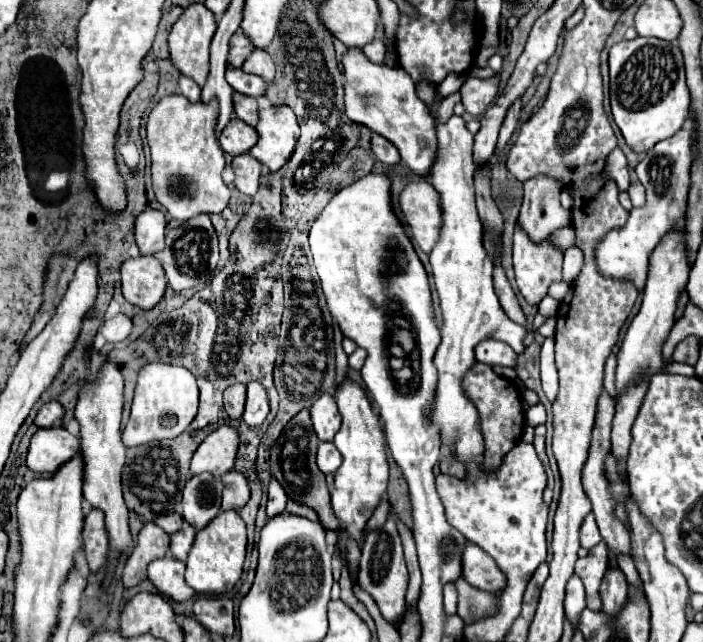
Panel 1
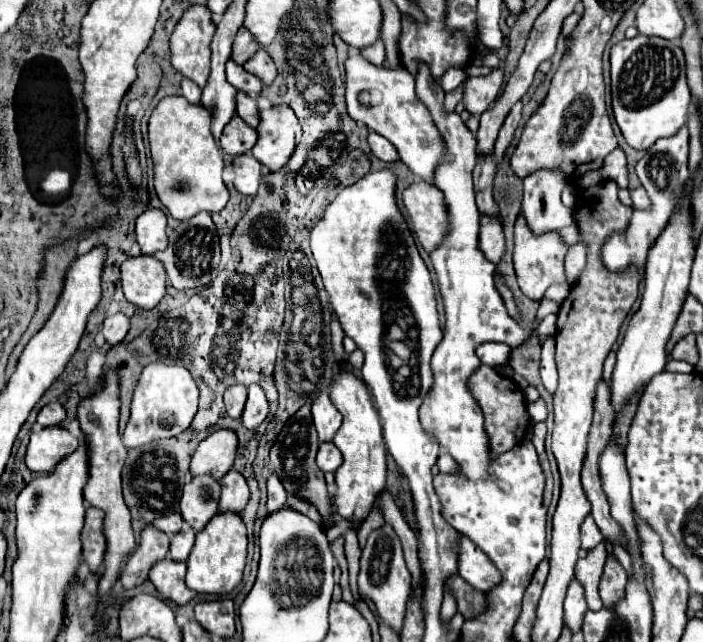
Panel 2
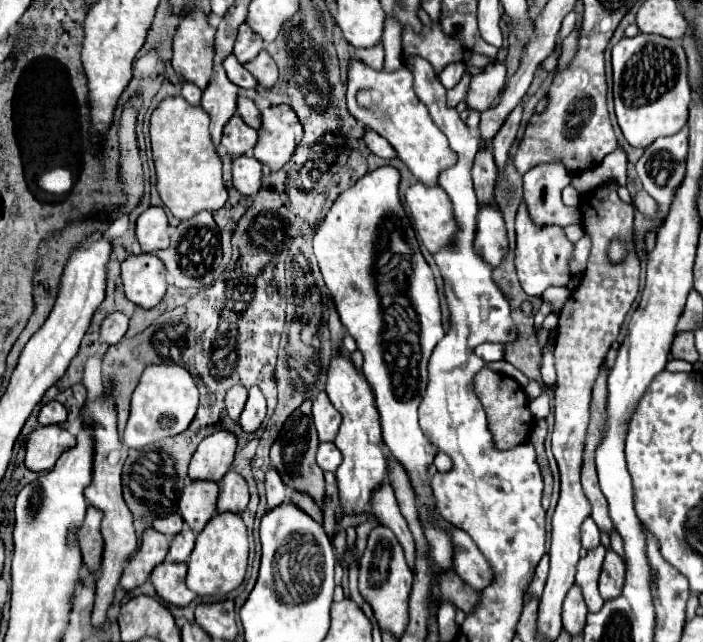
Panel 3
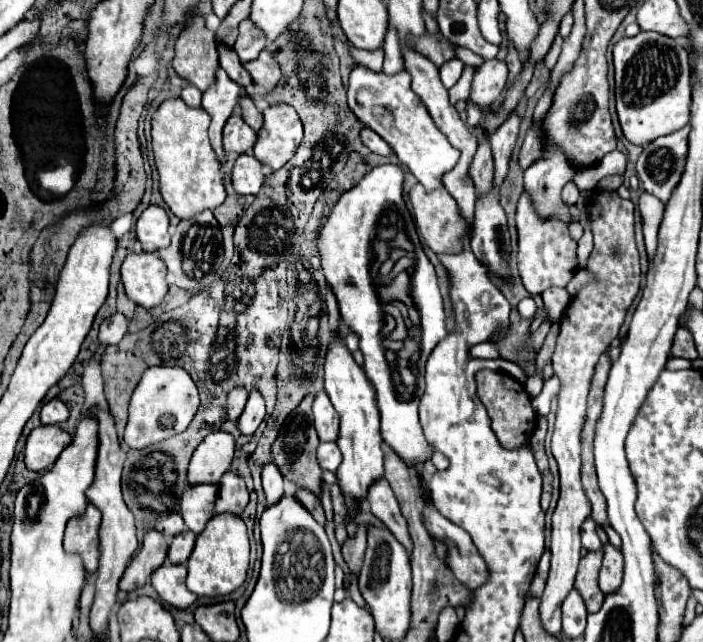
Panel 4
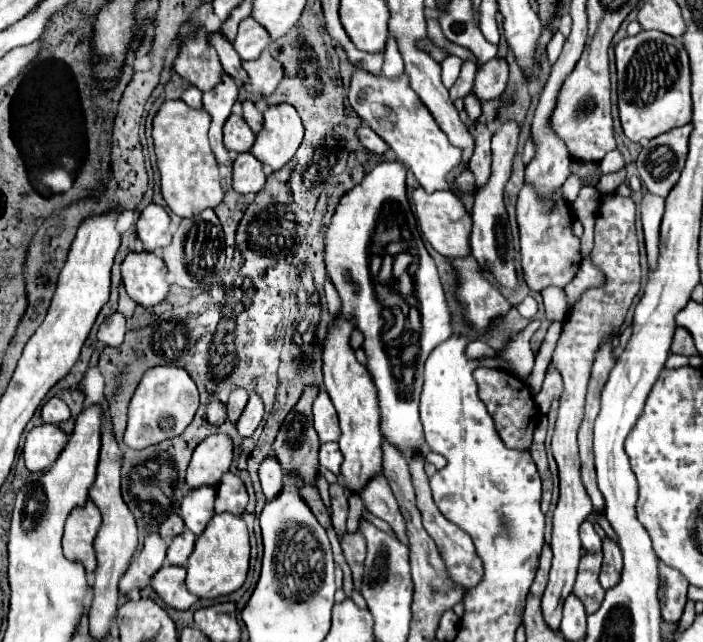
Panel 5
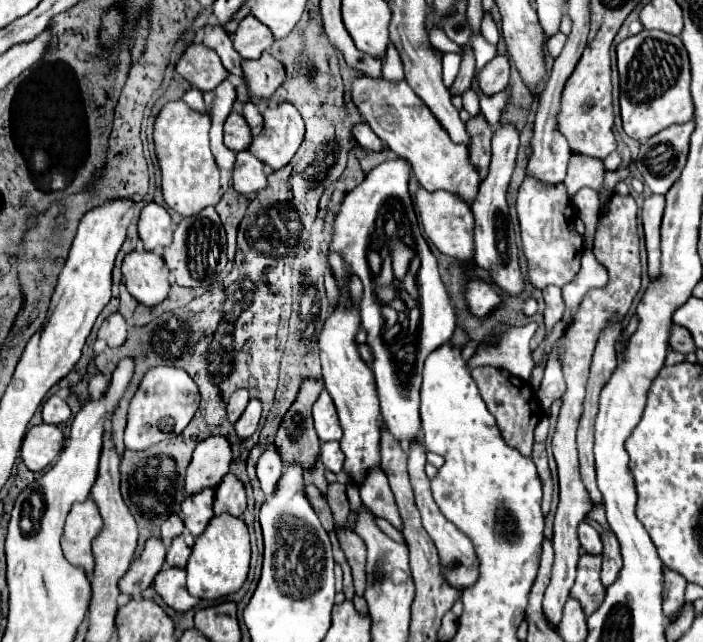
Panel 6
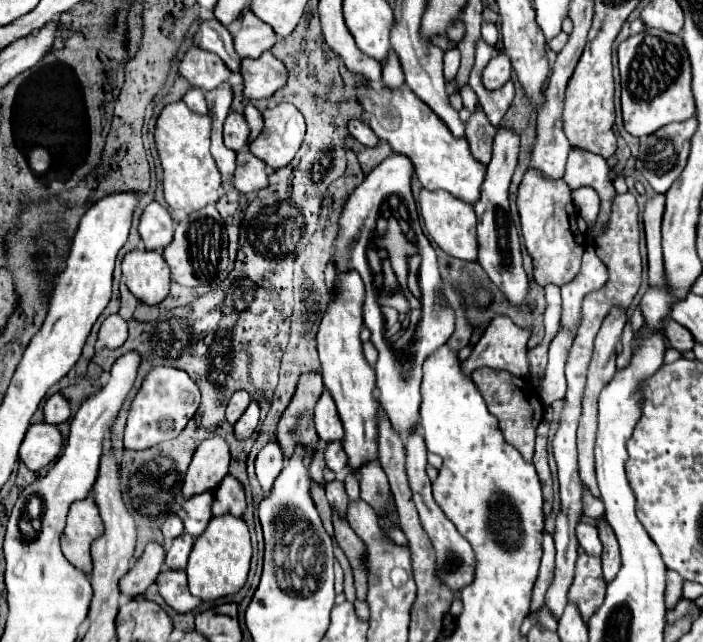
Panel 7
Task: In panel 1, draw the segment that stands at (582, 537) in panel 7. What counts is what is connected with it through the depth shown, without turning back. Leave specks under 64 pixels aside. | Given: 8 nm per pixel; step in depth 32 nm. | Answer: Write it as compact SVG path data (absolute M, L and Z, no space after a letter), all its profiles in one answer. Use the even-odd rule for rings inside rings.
M588 514L588 516L584 518L582 530L580 530L580 542L582 542L582 548L590 550L590 548L594 548L600 540L602 540L602 536L600 536L600 532L598 532L598 528L596 528L596 520L594 520L592 514Z

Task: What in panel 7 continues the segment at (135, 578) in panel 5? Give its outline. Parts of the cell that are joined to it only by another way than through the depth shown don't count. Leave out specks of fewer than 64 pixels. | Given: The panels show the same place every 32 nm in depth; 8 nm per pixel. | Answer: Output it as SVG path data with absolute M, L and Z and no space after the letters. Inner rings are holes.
M154 542L148 544L144 554L132 566L132 570L126 576L122 576L120 592L130 598L142 596L146 592L146 588L152 582L156 582L162 564L164 564L164 548Z

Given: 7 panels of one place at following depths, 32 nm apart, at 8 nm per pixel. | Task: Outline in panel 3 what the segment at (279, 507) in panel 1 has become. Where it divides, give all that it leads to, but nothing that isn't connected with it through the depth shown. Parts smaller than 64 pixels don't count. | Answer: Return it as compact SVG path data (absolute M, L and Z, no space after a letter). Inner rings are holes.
M270 468L266 470L266 476L264 476L264 486L266 486L266 498L268 498L268 508L274 508L276 504L280 504L280 500L286 498L286 488L284 488L284 482L280 478L280 474Z

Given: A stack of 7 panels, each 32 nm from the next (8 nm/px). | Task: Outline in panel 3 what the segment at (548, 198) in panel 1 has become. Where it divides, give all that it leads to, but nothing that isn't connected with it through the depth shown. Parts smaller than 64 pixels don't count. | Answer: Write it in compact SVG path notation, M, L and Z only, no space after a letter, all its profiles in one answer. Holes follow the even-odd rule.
M560 158L548 162L548 164L538 164L524 174L524 198L526 198L528 210L532 212L532 216L536 216L536 224L570 226L570 224L580 222L580 210L568 208L560 198L562 188L568 186L570 180L572 180L572 172L564 166L564 162Z

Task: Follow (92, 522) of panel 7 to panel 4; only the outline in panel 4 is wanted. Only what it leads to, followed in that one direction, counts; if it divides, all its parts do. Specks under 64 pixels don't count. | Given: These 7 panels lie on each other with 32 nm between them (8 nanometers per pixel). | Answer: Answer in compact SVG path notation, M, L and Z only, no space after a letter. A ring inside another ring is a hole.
M88 504L84 514L70 518L66 524L64 550L70 554L78 554L82 558L88 574L94 574L98 568L96 536L98 536L100 522L102 522L100 510L94 504Z

